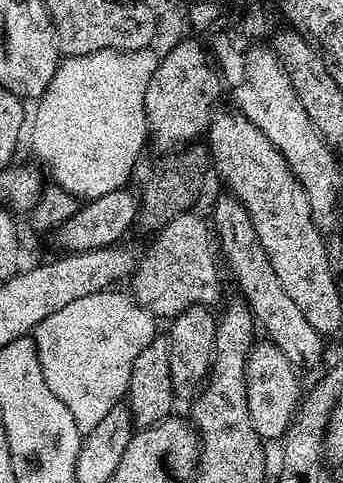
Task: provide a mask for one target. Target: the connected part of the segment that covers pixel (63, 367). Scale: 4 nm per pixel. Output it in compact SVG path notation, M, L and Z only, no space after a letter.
M105 289L103 291L97 291L94 295L78 297L78 301L70 301L70 305L58 309L54 313L50 313L50 317L46 317L42 320L40 326L37 327L34 332L36 356L40 362L44 385L52 392L57 403L66 405L70 417L74 417L74 425L81 433L86 433L90 429L94 429L94 425L98 425L98 421L102 421L102 417L106 417L106 413L110 413L110 409L117 407L121 400L127 396L128 382L130 381L130 373L134 365L134 357L138 357L138 353L142 353L142 349L146 349L146 345L150 345L150 341L157 338L158 335L158 331L156 331L157 320L154 318L152 312L145 309L145 307L141 307L135 299L129 297L127 294L124 295L119 295L116 289Z

